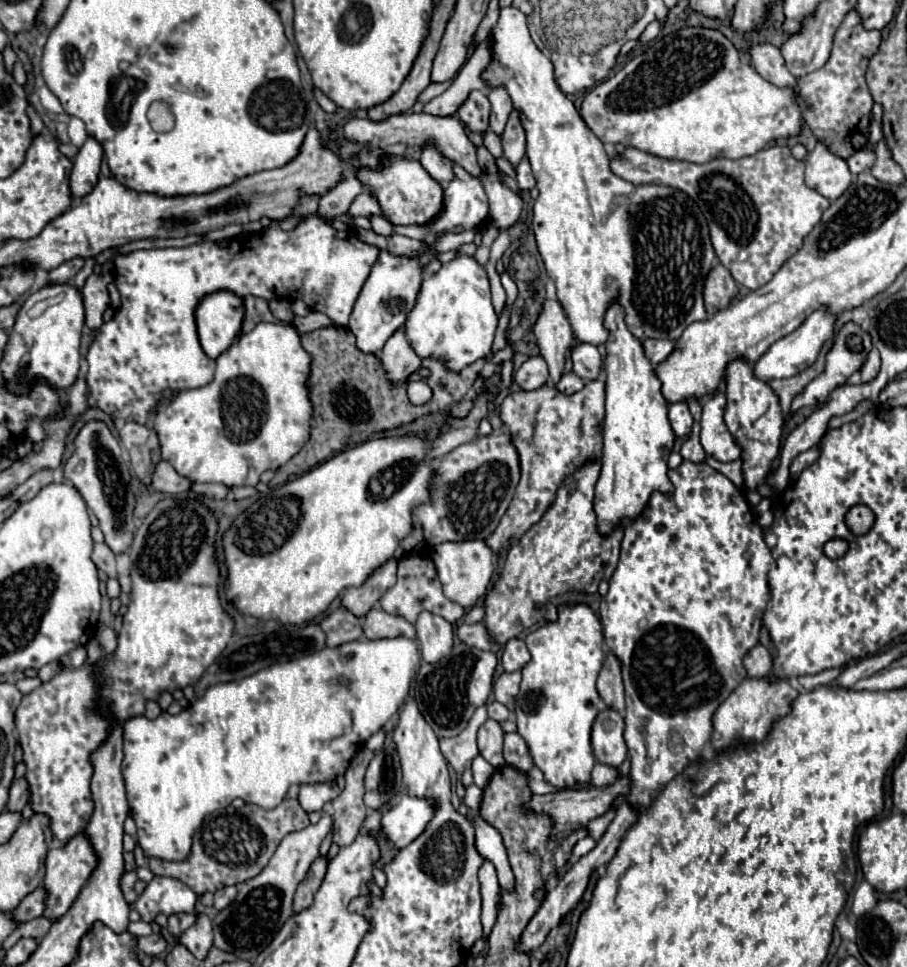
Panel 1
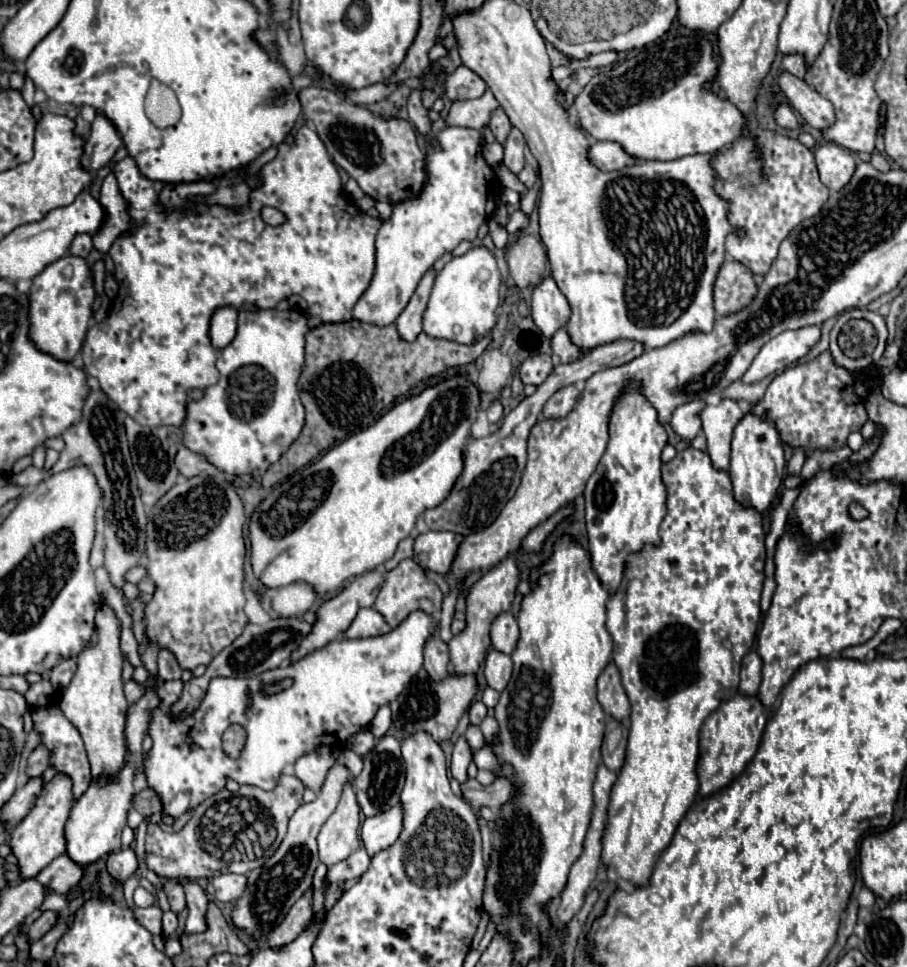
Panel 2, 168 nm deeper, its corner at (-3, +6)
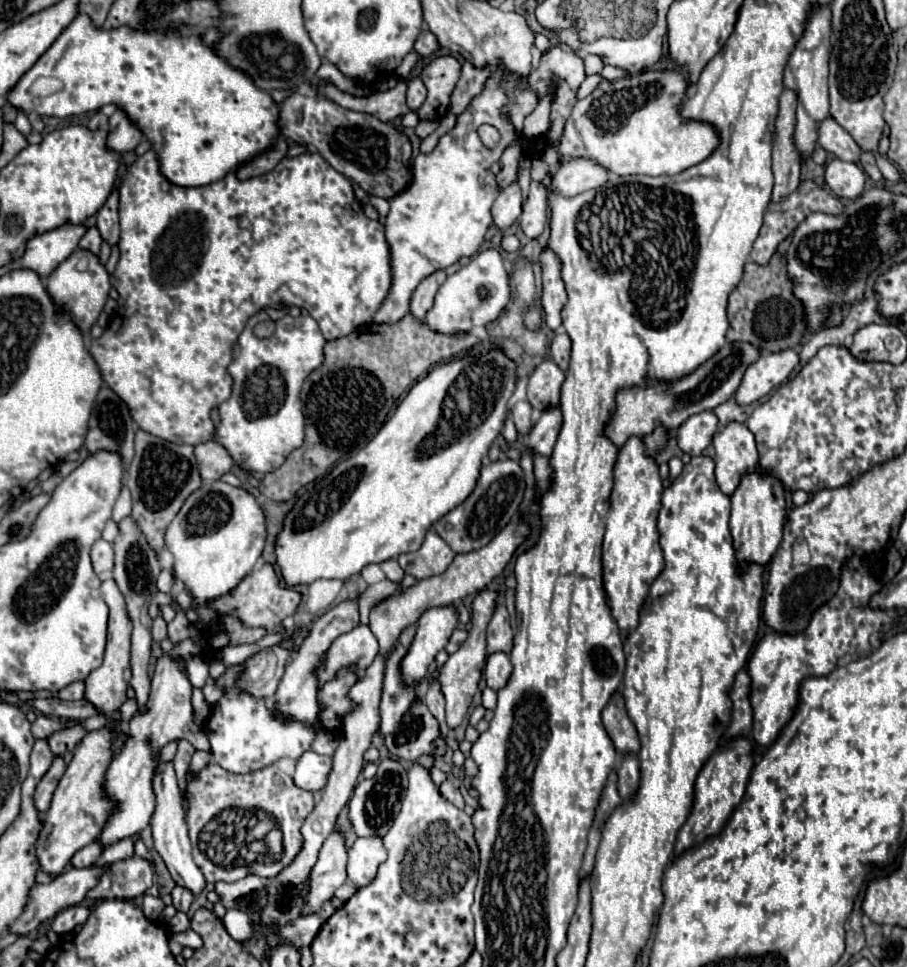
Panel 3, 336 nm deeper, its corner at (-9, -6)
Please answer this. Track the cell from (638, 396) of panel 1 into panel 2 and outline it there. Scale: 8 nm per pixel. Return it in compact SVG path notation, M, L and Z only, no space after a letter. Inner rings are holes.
M630 385L624 391L624 397L620 397L612 419L610 419L610 441L606 447L606 453L602 455L596 471L586 483L586 527L588 527L588 541L590 541L590 555L594 563L594 571L600 577L602 585L608 589L608 593L616 593L620 587L620 581L626 571L626 557L630 553L642 551L646 545L658 545L660 541L660 523L664 519L664 483L660 481L660 453L668 441L668 435L664 427L656 421L656 409L644 401L644 395L640 395L634 385Z

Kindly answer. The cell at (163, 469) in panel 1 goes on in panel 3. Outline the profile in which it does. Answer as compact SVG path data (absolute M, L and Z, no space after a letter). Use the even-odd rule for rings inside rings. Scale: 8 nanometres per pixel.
M218 441L200 443L194 449L194 455L198 461L198 473L200 473L202 481L218 481L234 465L232 457Z

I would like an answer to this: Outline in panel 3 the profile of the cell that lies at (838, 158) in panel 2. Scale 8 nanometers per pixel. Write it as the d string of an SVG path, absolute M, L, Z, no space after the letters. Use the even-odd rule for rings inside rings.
M832 159L826 165L826 185L840 199L856 199L866 183L866 175L862 167L850 161Z

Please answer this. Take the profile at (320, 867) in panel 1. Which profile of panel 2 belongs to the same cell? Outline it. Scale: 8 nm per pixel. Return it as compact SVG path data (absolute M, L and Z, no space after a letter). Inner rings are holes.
M306 891L296 903L294 907L288 911L288 915L284 917L284 921L274 927L268 935L268 945L272 949L280 949L288 943L292 943L308 925L308 921L312 919L312 893Z

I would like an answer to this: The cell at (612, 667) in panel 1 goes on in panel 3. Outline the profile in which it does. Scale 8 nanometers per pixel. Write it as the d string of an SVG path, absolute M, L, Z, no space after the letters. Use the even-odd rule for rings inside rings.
M616 691L610 697L608 705L602 711L602 721L604 721L604 727L606 727L606 731L608 731L608 735L614 741L618 751L638 753L638 749L640 749L638 731L634 729L634 723L626 713L624 697L620 691Z

